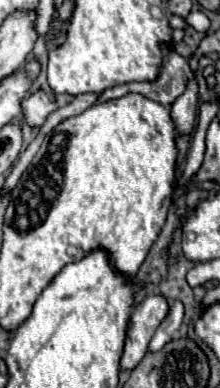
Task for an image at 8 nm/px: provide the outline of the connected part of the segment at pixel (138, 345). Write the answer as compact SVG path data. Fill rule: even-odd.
M152 294L134 308L130 324L126 328L126 344L124 354L120 358L122 368L132 370L140 364L140 360L148 352L150 338L154 336L156 328L164 318L166 318L166 298L162 294Z

